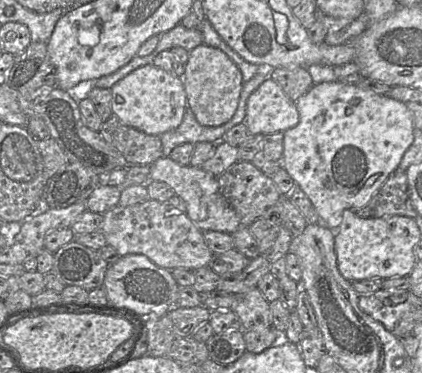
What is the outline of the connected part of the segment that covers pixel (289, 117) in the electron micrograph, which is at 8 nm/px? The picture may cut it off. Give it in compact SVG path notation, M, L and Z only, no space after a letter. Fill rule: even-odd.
M271 78L261 83L247 99L244 123L251 135L284 132L298 122L296 102Z

